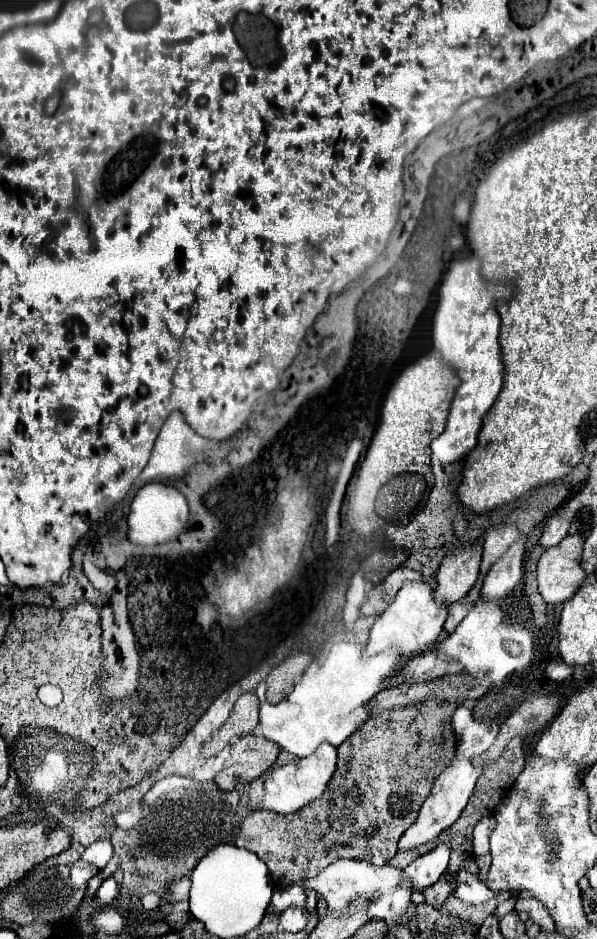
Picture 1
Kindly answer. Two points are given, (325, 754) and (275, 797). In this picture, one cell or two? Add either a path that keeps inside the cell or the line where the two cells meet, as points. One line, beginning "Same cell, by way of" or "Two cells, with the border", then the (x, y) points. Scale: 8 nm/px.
Same cell, by way of (295, 793)

